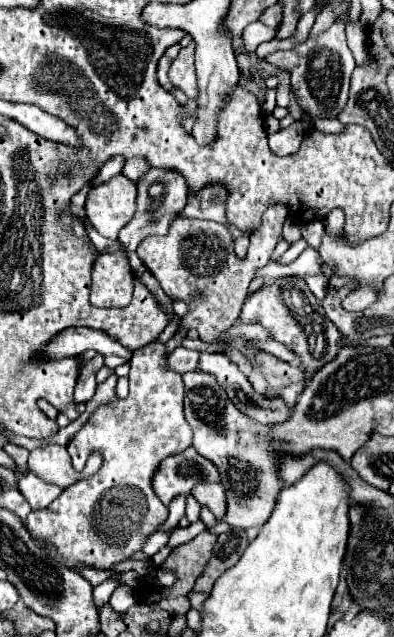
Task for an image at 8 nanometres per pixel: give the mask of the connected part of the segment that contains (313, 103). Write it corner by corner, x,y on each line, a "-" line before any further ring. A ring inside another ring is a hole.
336,20
326,32
316,38
306,38
298,42
294,48
286,52
272,52
266,56
266,62
274,64
276,68
284,68
290,74
290,86
294,90
296,102
300,108
318,118
336,118
348,100
350,88
350,74
356,68
354,56
346,44
344,22

